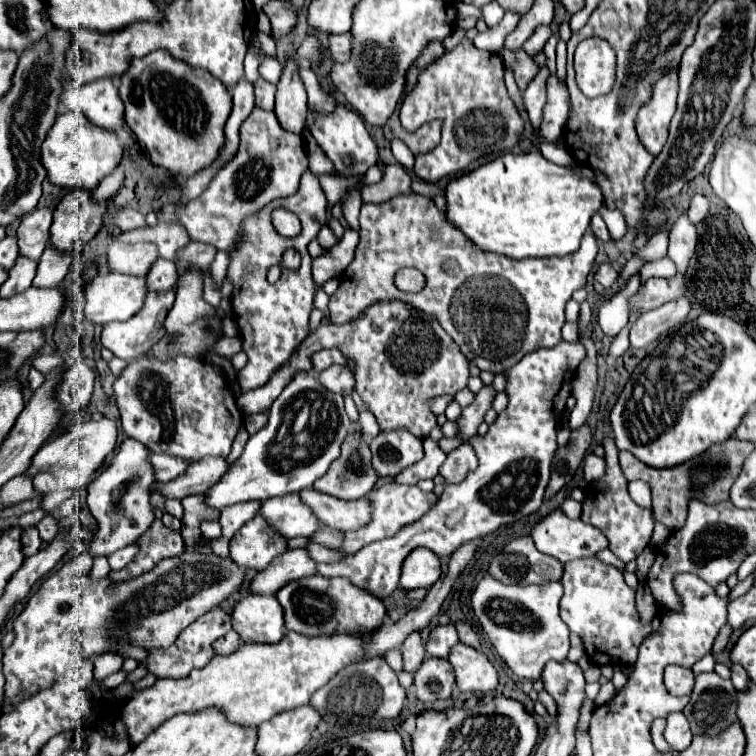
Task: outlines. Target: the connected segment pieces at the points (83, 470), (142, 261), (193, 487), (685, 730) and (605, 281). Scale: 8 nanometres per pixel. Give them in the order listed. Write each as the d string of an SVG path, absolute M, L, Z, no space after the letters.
M103 416L99 422L87 420L72 423L59 438L45 442L45 446L41 446L41 450L33 458L33 466L27 470L27 476L35 476L37 472L51 472L57 478L61 478L71 490L85 488L93 480L95 470L101 468L105 456L113 452L115 442L117 442L117 424L107 416Z
M111 242L107 248L107 264L109 268L121 274L131 276L145 276L149 266L159 258L157 246L153 242L137 242L137 244L123 244Z
M227 456L225 458L201 458L201 462L195 462L193 466L187 468L185 474L181 474L179 478L167 482L167 484L153 484L157 486L167 498L185 498L189 494L205 494L205 490L209 490L209 486L213 486L213 482L217 482L217 478L221 478L221 474L225 474L225 470L229 470L229 462Z
M675 712L675 714L667 714L667 728L665 728L665 740L671 746L671 750L675 752L683 752L691 740L693 734L689 730L689 722L683 716L683 712Z
M601 264L599 270L595 272L595 280L601 282L607 290L613 290L615 284L619 282L619 272L611 264Z

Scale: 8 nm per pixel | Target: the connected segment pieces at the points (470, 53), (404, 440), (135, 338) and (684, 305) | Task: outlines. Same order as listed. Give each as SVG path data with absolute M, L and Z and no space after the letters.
M461 40L453 50L447 50L443 56L439 56L435 62L431 62L425 70L421 70L415 88L403 98L399 118L401 126L405 126L409 132L415 132L421 124L429 120L443 120L443 130L441 130L441 142L435 150L427 154L419 154L415 158L415 174L425 180L425 182L439 182L441 178L451 178L451 174L463 172L473 160L479 158L477 148L489 148L489 144L501 144L507 136L507 144L517 144L521 134L523 134L523 120L511 102L505 82L503 82L503 62L495 52L485 52L477 50L473 42Z
M407 430L379 432L369 444L371 464L379 478L397 476L401 470L423 458L421 440Z
M175 288L165 292L165 294L157 294L157 292L151 292L147 294L145 298L145 306L131 318L131 320L125 320L125 322L109 322L103 326L103 332L101 332L101 344L105 348L109 348L117 358L123 358L127 362L143 356L155 342L161 340L161 336L165 334L165 328L163 328L163 322L167 318L167 312L171 310L175 302Z
M679 298L641 314L641 318L633 324L629 334L631 348L645 348L651 342L669 335L686 321L689 306L691 304L687 298Z

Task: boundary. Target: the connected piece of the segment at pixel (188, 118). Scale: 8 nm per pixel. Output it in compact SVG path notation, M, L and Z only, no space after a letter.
M157 50L145 58L135 58L133 66L121 74L119 96L125 104L125 124L133 130L139 144L145 146L149 160L167 168L175 178L185 180L217 158L219 148L223 146L223 128L231 114L231 94L209 72L197 70L187 62L177 62L177 58L169 58L165 50Z

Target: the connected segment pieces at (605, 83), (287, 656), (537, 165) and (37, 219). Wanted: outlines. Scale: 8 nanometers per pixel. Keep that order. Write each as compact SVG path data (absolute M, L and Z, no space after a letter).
M587 38L575 50L577 84L587 98L603 96L613 88L615 52L601 38Z
M287 632L285 638L277 644L273 644L273 646L241 644L233 654L215 656L205 668L191 670L191 674L187 678L181 678L181 680L161 678L161 680L157 680L151 688L135 692L117 710L111 708L109 716L113 716L113 718L115 716L117 718L125 716L127 734L129 734L129 741L133 746L139 744L141 740L145 740L155 728L159 728L165 720L173 718L175 714L179 714L179 712L197 712L197 710L203 710L203 708L209 708L209 706L221 708L227 714L227 718L235 724L257 728L261 722L267 722L269 718L273 718L273 716L277 716L285 710L293 710L297 706L309 704L313 692L319 690L321 686L325 686L339 670L343 670L349 664L357 664L357 662L363 660L363 644L365 644L365 636L353 634L353 632L333 632L333 634L315 636L315 638L295 634L295 632Z
M539 150L525 152L525 154L505 154L505 156L499 156L493 162L483 164L477 170L469 172L469 174L463 174L463 176L459 176L459 178L449 182L449 186L447 186L447 212L445 212L445 216L447 216L449 222L453 222L457 228L461 228L463 234L469 240L473 240L479 250L485 250L485 252L497 252L497 254L503 254L503 256L509 256L509 258L517 258L517 260L519 258L543 258L543 256L573 254L573 252L579 250L581 236L585 234L593 214L597 214L601 210L601 206L603 206L603 192L601 192L601 188L597 184L593 184L589 178L581 176L577 172L577 168L581 168L579 162L575 164L575 168L571 168L571 166L557 166L557 164L549 162L547 158L543 158L543 154Z
M37 208L31 214L23 216L21 226L17 228L19 238L19 256L39 262L45 246L49 244L49 226L53 218L53 208Z

